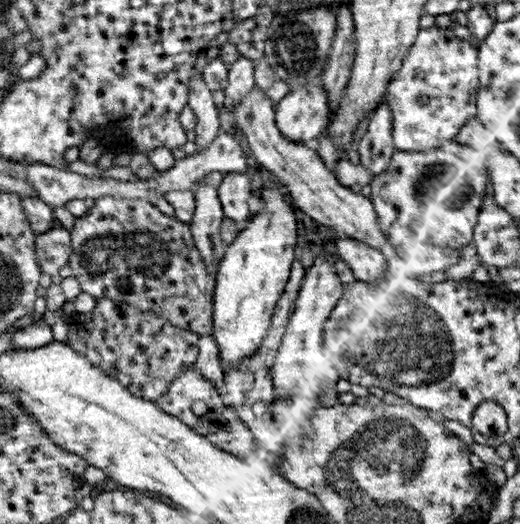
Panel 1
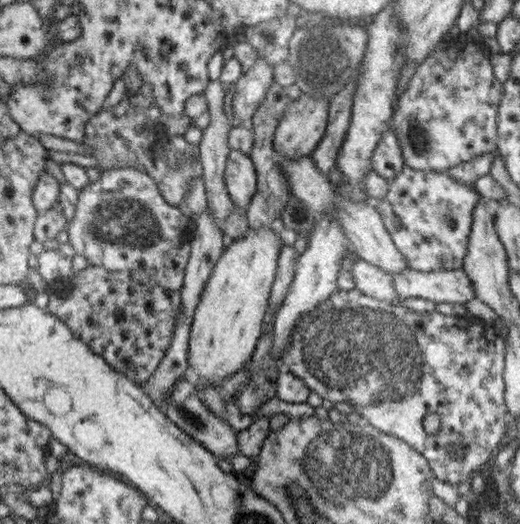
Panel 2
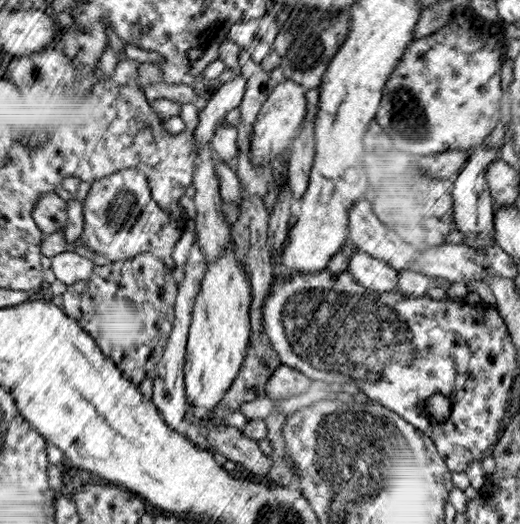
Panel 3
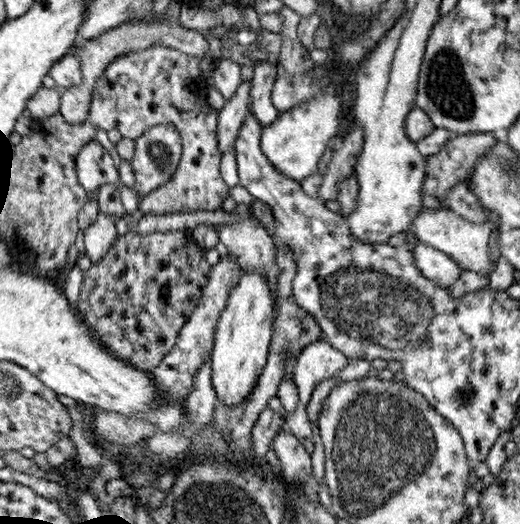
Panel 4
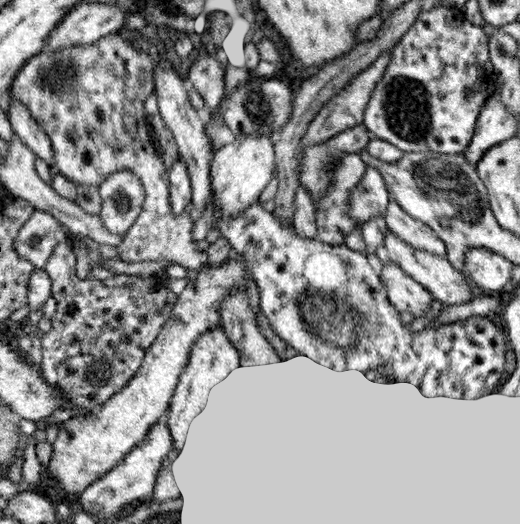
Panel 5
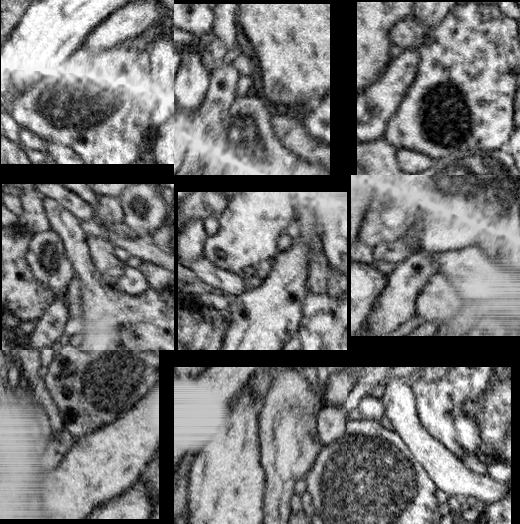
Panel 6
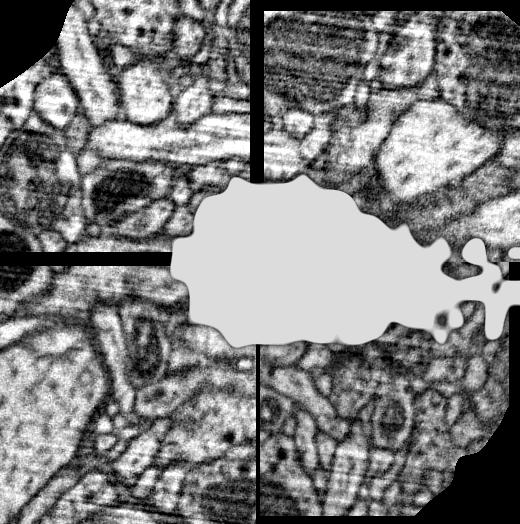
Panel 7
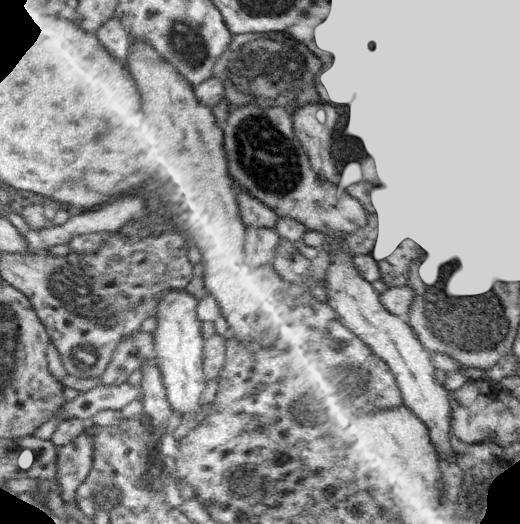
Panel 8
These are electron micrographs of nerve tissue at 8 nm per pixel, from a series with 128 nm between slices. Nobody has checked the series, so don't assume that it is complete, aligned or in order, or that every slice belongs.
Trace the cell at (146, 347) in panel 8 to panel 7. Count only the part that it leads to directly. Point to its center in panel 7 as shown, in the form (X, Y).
(154, 401)

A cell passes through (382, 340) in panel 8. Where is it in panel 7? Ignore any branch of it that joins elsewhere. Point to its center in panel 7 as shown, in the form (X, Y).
(279, 154)

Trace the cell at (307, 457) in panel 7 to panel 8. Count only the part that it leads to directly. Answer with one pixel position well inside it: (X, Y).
(85, 404)

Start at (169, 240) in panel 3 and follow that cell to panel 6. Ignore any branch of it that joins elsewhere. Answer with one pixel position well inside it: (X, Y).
(144, 207)

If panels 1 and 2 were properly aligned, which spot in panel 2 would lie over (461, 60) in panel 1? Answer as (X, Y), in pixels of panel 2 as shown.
(482, 81)

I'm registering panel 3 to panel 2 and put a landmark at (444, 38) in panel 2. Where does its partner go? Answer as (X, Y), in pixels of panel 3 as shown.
(442, 21)

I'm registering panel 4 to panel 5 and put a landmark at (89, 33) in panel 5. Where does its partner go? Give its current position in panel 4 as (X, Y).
(149, 9)

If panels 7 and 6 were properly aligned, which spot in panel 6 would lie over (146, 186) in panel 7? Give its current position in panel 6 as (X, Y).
(388, 249)

